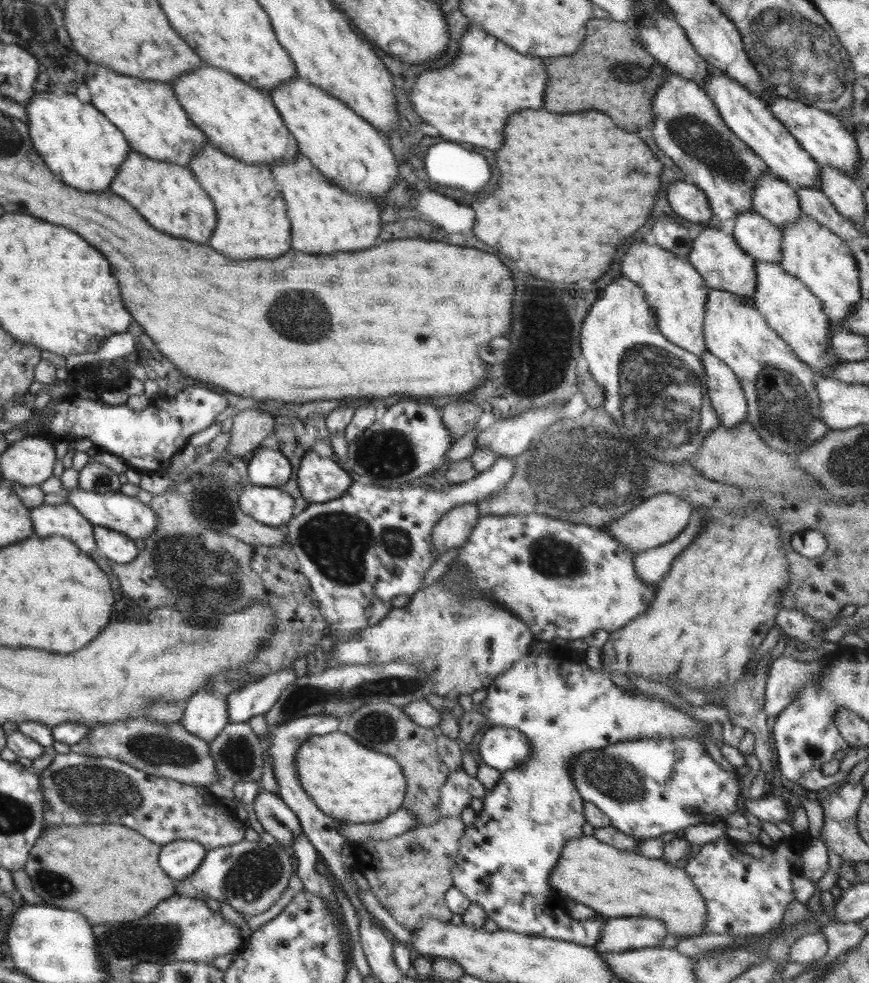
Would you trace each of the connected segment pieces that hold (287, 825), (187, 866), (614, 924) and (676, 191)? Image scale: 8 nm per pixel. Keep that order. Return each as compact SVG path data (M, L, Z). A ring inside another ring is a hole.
M263 784L260 788L259 795L253 800L256 820L282 847L291 846L301 833L297 816L278 795L265 790Z
M178 840L162 845L158 864L176 882L193 875L202 864L207 850L194 840Z
M607 918L594 949L598 952L618 952L658 947L666 934L665 922L657 918Z
M688 180L672 181L671 184L668 188L668 202L676 217L704 226L715 224L702 190Z

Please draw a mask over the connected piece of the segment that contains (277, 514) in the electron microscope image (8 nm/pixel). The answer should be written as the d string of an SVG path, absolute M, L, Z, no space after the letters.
M250 484L239 493L239 505L245 515L274 527L285 527L294 517L294 499L279 487Z

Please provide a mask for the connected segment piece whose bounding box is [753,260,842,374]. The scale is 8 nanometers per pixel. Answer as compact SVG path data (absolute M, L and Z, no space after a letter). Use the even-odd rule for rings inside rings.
M755 260L754 272L756 272L756 290L753 301L756 310L766 319L768 326L790 346L798 359L817 374L829 370L837 362L842 361L828 352L833 333L832 324L824 312L823 302L801 281L784 271L778 263Z

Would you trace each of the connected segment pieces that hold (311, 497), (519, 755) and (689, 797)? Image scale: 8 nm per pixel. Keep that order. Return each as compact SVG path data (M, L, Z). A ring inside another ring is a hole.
M314 451L302 457L297 476L302 498L309 503L334 500L349 491L353 483L346 465Z
M491 726L478 745L479 762L500 772L523 766L532 755L532 746L528 746L526 736L506 726Z
M654 736L646 738L646 740L628 740L626 742L618 742L617 745L610 746L604 750L596 750L596 752L584 752L582 756L578 756L574 762L571 763L571 779L578 791L578 794L586 801L595 804L607 818L610 818L612 826L620 830L628 836L635 839L640 838L656 838L658 836L673 836L677 832L683 832L689 826L696 826L700 824L714 824L725 822L725 820L734 812L737 811L736 801L739 794L742 792L742 785L740 782L740 773L730 772L720 767L714 760L711 759L710 754L705 750L702 744L698 744L695 740L690 738L664 738Z

